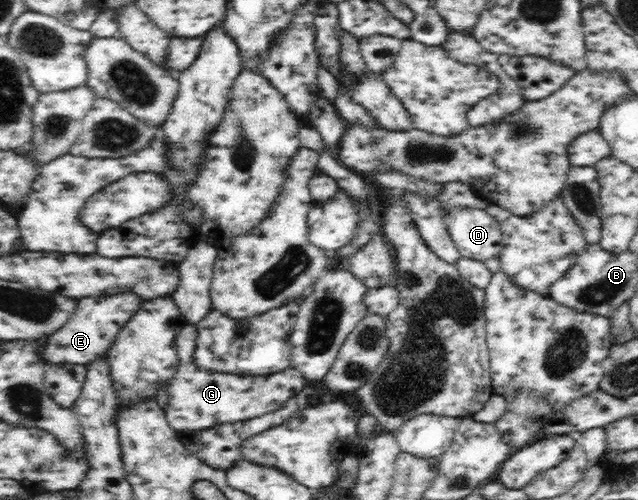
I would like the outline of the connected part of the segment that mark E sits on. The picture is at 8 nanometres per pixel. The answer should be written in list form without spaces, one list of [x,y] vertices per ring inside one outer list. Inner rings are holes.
[[[114,294],[114,296],[100,296],[100,298],[82,298],[78,300],[72,320],[68,320],[60,330],[48,336],[44,346],[38,348],[40,356],[48,364],[90,364],[96,358],[107,356],[120,330],[132,316],[140,310],[142,300],[134,294]]]

